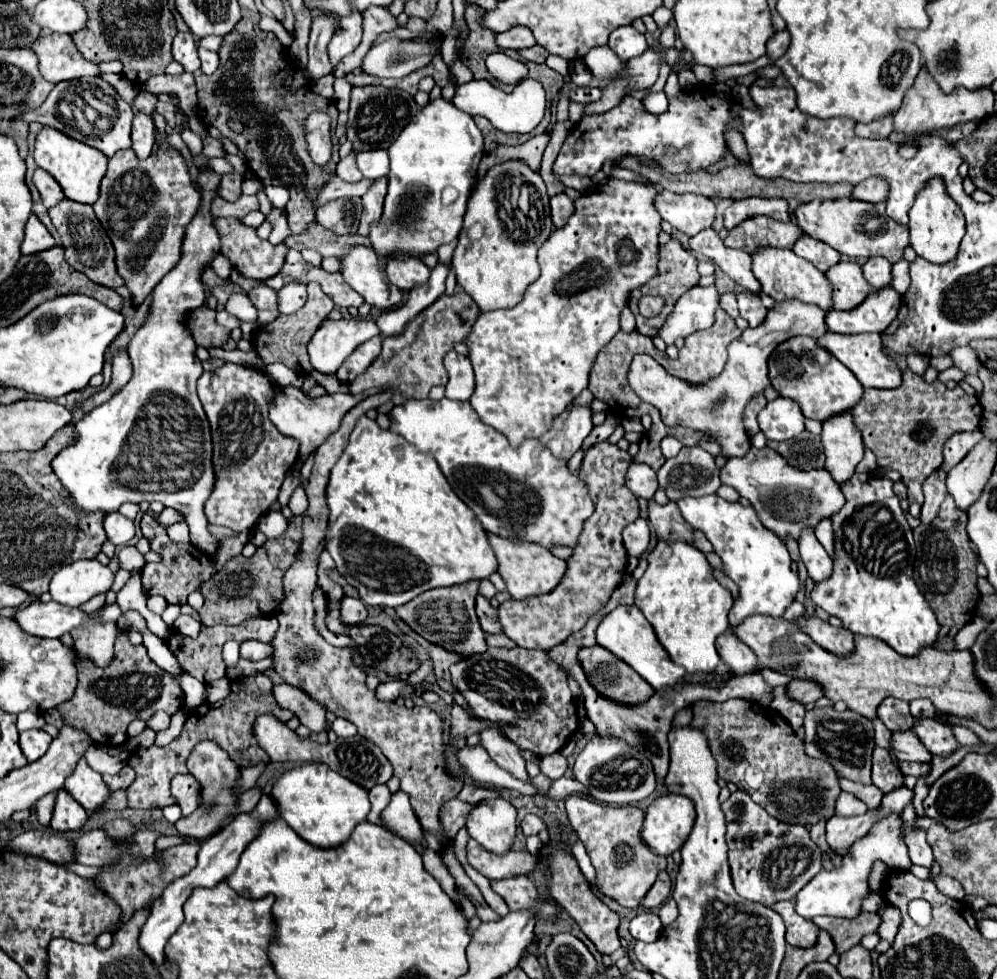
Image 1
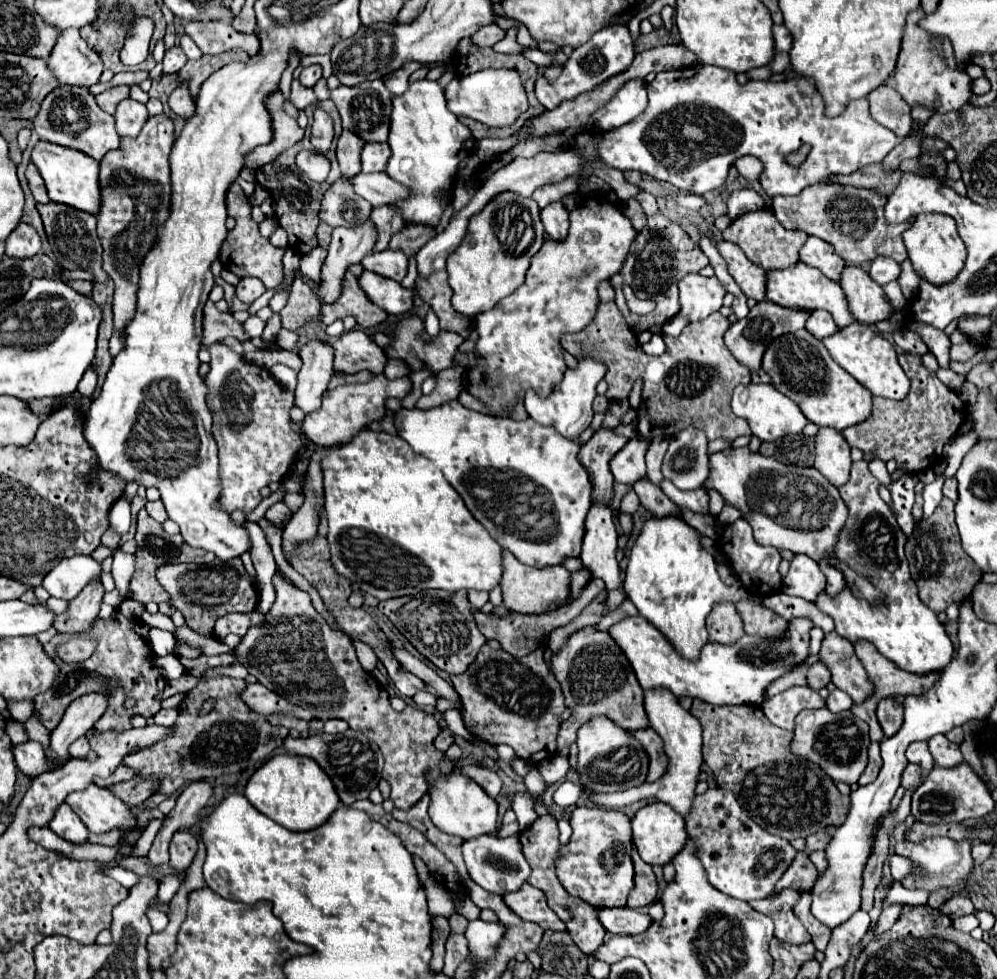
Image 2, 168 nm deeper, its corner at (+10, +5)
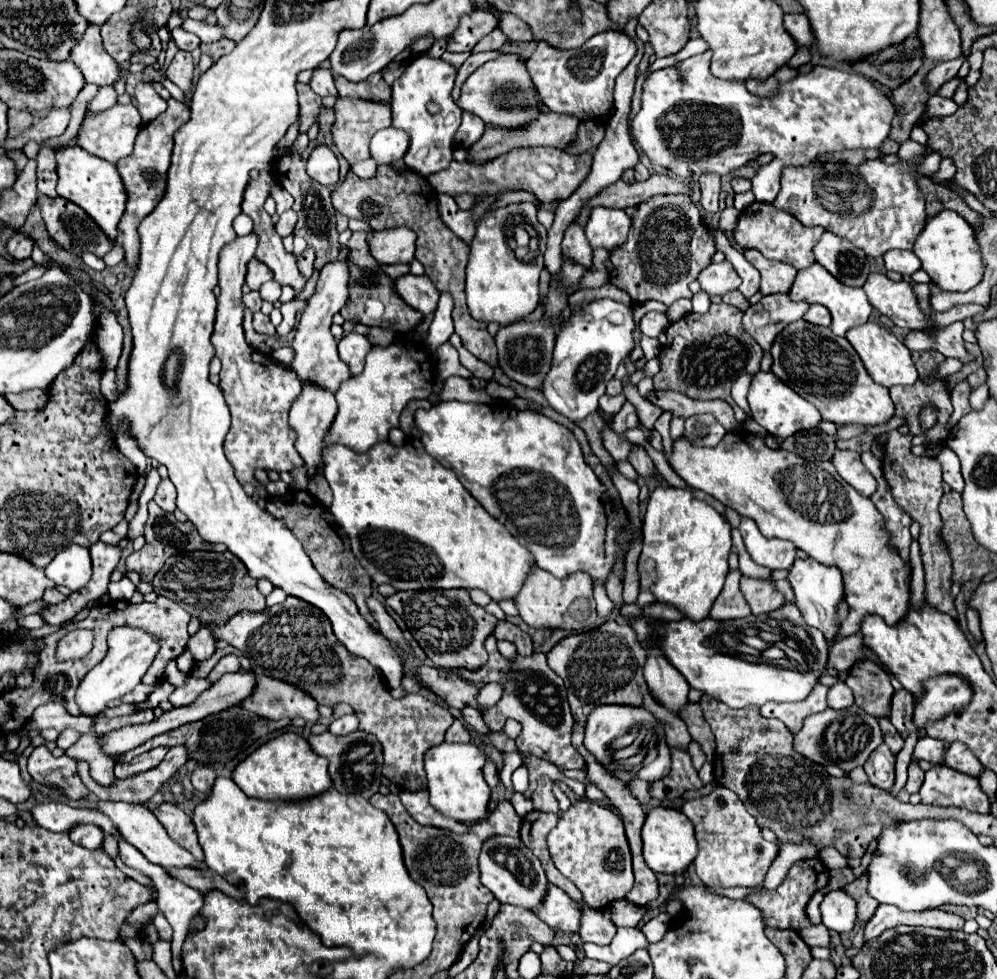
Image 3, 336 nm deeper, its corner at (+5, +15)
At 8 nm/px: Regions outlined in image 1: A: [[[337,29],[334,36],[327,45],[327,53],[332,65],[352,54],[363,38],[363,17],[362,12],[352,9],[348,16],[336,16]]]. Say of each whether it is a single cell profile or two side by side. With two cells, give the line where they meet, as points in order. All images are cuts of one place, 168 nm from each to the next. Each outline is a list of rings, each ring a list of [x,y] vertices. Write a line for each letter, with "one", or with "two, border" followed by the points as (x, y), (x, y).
A: one

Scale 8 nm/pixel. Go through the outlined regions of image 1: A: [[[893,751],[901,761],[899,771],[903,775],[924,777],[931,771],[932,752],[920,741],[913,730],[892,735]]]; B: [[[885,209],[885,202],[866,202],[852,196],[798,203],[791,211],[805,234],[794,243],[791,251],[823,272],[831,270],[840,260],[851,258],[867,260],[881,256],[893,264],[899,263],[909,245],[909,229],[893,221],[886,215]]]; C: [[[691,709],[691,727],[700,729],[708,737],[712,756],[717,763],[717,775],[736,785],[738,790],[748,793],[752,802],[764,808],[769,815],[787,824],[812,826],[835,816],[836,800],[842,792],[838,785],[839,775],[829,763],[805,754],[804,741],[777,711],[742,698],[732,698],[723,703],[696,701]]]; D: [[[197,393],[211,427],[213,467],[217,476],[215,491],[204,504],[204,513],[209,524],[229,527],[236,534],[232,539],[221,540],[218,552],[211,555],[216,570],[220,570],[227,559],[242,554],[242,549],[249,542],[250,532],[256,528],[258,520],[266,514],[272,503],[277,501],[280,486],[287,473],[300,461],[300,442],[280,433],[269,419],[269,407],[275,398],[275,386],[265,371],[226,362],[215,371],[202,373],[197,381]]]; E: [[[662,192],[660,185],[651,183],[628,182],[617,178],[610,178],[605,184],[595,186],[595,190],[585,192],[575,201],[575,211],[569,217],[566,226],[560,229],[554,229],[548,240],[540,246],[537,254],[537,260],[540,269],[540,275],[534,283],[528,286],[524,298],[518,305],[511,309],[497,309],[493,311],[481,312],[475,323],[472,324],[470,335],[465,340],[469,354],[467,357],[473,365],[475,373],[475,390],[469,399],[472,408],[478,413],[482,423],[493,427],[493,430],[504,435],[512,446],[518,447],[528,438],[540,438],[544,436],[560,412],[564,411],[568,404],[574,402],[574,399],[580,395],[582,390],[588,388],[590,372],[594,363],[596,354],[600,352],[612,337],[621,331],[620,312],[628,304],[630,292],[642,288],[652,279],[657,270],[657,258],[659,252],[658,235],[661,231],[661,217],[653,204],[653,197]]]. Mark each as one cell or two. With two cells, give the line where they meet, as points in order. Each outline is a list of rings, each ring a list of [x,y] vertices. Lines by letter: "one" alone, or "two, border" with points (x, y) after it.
A: two, border (901, 762), (914, 761), (929, 764)
B: two, border (805, 234), (825, 242), (844, 258)
C: one
D: one
E: one

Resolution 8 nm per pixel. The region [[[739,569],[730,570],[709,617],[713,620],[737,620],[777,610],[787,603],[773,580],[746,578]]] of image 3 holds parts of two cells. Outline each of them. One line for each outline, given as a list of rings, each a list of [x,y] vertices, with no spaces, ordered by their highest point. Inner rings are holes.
[[[739,569],[727,573],[725,585],[709,612],[709,617],[713,620],[737,620],[752,615],[749,604],[741,593],[741,574]]]
[[[742,576],[741,593],[749,604],[752,615],[769,613],[787,603],[785,597],[773,584],[773,580],[758,580]]]

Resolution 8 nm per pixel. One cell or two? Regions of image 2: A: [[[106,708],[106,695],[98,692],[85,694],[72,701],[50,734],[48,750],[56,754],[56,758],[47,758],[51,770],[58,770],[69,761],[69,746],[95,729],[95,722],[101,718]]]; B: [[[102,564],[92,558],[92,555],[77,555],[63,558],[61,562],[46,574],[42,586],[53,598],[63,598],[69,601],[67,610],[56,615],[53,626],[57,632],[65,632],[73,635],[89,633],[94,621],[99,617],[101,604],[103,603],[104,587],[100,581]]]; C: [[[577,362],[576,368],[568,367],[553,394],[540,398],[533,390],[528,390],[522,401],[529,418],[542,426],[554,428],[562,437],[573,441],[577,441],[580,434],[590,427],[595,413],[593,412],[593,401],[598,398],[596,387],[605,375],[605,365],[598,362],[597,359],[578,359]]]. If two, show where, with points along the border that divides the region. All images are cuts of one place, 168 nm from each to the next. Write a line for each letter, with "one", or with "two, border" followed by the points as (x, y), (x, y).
A: one
B: two, border (99, 580), (91, 581), (69, 601)
C: one

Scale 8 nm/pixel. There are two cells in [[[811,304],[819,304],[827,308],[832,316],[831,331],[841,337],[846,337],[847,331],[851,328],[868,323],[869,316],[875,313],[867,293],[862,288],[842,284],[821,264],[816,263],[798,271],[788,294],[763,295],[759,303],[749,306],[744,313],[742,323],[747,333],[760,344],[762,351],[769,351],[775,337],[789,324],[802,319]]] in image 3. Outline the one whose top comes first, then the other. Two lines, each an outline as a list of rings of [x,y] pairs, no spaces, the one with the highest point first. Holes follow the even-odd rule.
[[[819,263],[798,271],[788,296],[794,302],[807,302],[810,305],[825,306],[832,316],[831,331],[841,337],[846,337],[847,331],[851,328],[868,323],[869,316],[875,313],[867,293],[862,288],[842,284]]]
[[[788,294],[763,295],[759,303],[746,310],[742,323],[762,351],[769,351],[775,337],[789,324],[802,319],[809,308],[810,304],[794,302]]]

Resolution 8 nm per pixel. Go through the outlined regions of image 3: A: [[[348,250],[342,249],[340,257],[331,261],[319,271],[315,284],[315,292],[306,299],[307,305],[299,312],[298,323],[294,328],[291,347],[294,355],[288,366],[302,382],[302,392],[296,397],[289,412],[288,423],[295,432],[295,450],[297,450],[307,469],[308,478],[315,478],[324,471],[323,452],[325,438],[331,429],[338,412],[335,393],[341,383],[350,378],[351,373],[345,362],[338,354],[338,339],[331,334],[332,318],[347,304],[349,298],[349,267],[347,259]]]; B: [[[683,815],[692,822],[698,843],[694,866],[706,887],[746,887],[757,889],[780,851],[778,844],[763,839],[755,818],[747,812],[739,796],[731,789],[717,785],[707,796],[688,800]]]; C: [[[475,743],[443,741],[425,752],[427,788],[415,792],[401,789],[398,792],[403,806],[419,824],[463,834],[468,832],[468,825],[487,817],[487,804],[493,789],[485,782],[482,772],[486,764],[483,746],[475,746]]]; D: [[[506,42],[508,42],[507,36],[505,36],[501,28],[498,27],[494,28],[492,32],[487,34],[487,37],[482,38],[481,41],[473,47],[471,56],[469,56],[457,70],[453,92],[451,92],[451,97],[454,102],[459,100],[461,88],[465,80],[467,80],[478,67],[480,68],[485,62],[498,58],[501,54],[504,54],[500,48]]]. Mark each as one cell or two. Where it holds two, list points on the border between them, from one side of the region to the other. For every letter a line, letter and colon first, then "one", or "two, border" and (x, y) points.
A: two, border (302, 384), (312, 382), (316, 386), (328, 389), (333, 394)
B: one
C: two, border (426, 788), (428, 801), (438, 811), (467, 825)
D: two, border (499, 50), (487, 49), (472, 53)

